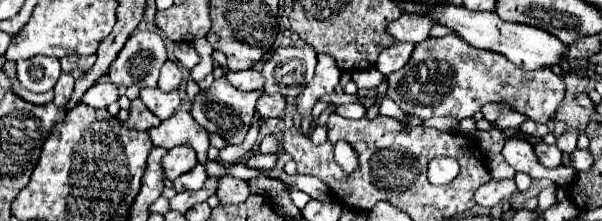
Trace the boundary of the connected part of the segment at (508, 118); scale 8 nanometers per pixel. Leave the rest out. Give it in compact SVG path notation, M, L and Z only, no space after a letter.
M503 113L497 121L495 121L495 127L497 129L505 129L505 127L515 127L519 129L519 125L523 121L527 121L529 117L525 117L525 113Z

